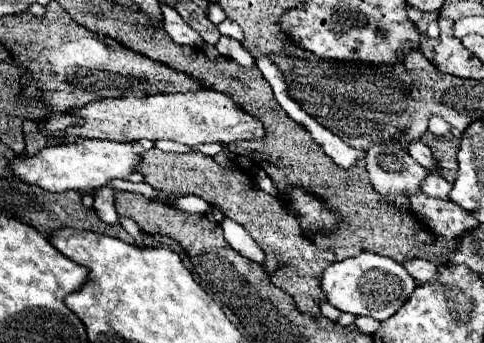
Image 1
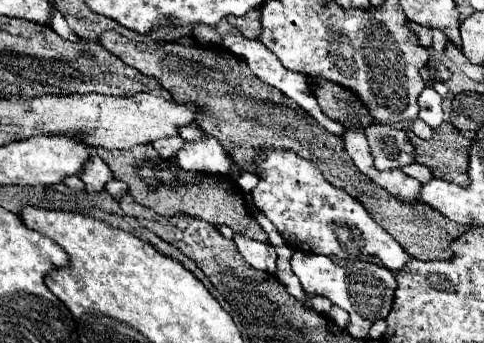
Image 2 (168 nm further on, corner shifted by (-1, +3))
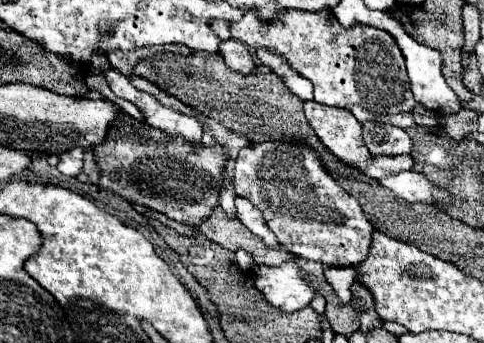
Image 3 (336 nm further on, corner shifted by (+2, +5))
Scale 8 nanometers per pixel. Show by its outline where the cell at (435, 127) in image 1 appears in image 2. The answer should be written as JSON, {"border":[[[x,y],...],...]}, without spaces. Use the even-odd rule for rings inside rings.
{"border":[[[426,87],[420,97],[418,97],[418,105],[420,105],[420,119],[424,123],[428,123],[432,129],[436,129],[442,121],[444,121],[444,111],[442,111],[442,97],[436,93],[434,87]]]}

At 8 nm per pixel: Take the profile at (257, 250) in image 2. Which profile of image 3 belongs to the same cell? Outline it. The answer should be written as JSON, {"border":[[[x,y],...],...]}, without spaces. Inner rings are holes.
{"border":[[[236,196],[235,205],[238,213],[238,219],[255,235],[259,235],[267,245],[275,247],[277,239],[265,225],[265,219],[259,209],[254,207],[248,199]]]}

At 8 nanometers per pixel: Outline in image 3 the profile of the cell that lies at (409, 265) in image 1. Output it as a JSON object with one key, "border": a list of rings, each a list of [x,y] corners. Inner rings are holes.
{"border":[[[267,141],[251,143],[239,151],[233,169],[233,187],[239,197],[249,199],[261,213],[267,227],[275,233],[277,241],[285,245],[293,255],[317,261],[323,267],[357,265],[369,255],[369,243],[373,225],[365,219],[365,213],[355,197],[351,197],[335,179],[329,177],[321,165],[321,155],[309,147],[309,143],[297,141]]]}

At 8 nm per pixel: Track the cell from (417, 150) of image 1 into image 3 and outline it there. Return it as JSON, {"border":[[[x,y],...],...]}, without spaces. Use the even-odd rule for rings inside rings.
{"border":[[[325,9],[319,13],[285,11],[281,15],[281,19],[267,23],[267,25],[263,25],[261,19],[257,19],[255,11],[249,11],[243,15],[243,19],[231,21],[229,31],[231,31],[233,39],[249,45],[251,49],[269,47],[269,49],[275,49],[277,53],[281,53],[295,71],[299,71],[305,79],[309,79],[313,83],[313,99],[317,103],[331,105],[331,107],[361,105],[371,113],[389,113],[389,115],[407,113],[407,111],[413,111],[413,107],[415,107],[415,99],[409,89],[409,79],[407,79],[405,59],[401,55],[401,49],[397,47],[393,37],[381,29],[373,29],[373,27],[365,27],[365,25],[355,25],[351,29],[345,29],[345,27],[341,27],[341,23],[337,23],[335,15]]]}

